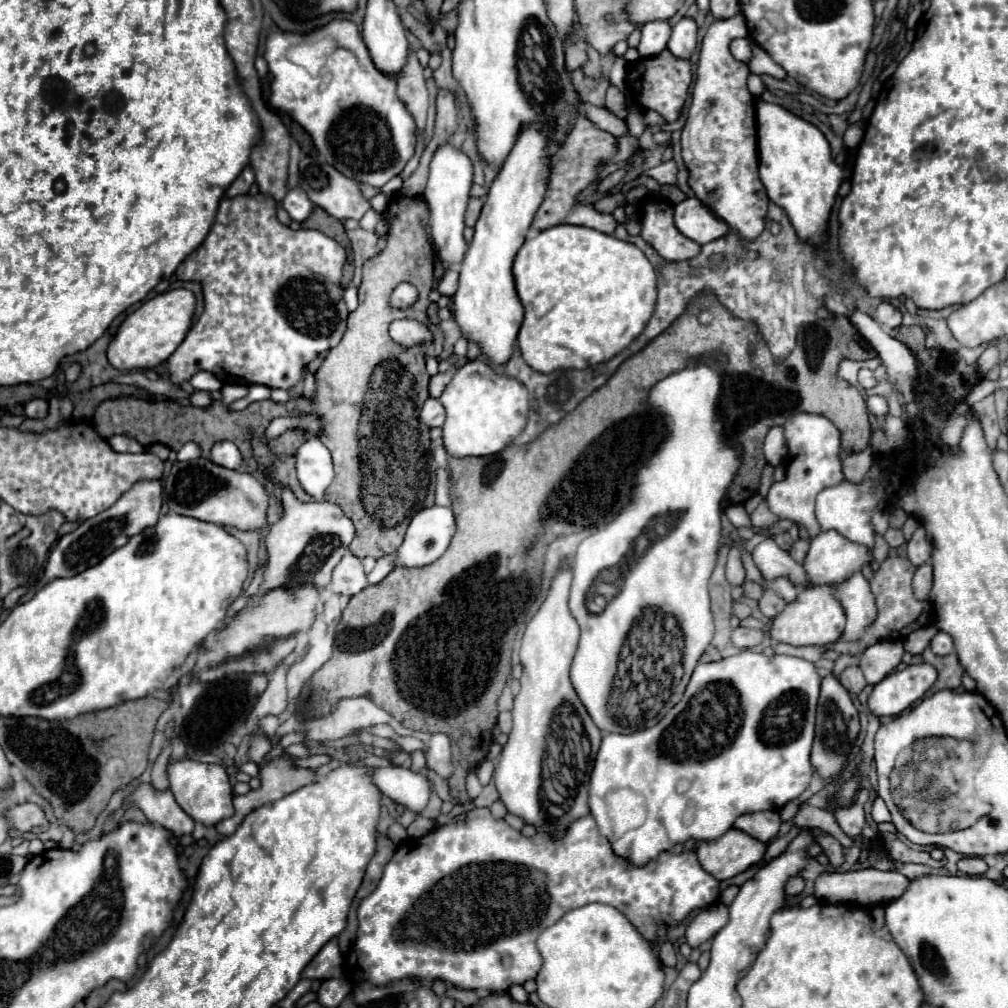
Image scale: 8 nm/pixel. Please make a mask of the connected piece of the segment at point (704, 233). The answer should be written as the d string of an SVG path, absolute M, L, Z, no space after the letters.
M696 197L684 199L674 207L674 221L680 233L694 239L696 243L704 245L714 239L720 239L728 235L730 227L726 221L716 217L704 203L700 203Z

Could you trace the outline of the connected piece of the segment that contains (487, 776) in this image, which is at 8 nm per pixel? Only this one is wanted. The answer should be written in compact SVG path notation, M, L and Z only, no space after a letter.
M484 759L478 765L478 779L480 779L482 785L488 785L488 781L492 779L492 771L494 771L494 763L490 759Z

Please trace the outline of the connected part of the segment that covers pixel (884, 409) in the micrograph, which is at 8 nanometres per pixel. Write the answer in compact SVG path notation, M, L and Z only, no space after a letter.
M868 397L866 399L866 407L868 407L868 413L874 415L876 419L882 419L886 413L888 413L888 405L884 401L884 397Z

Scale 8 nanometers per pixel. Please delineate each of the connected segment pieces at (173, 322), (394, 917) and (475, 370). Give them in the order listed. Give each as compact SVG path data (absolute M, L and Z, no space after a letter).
M172 289L144 301L134 309L120 325L114 341L108 347L108 361L116 369L146 369L156 367L166 361L174 349L184 341L192 325L192 315L196 311L196 297L188 289Z
M474 807L468 811L466 821L438 827L420 839L404 841L396 849L384 867L378 887L358 907L358 967L362 979L370 983L386 985L414 975L418 981L430 977L448 981L460 989L490 989L492 993L500 993L508 991L510 985L522 985L536 977L542 967L536 939L542 929L556 923L566 911L586 903L618 907L646 939L654 941L660 921L676 925L688 919L692 911L714 903L718 895L718 879L702 869L694 849L684 849L682 853L662 851L656 859L638 867L612 851L610 841L600 835L592 815L572 821L564 837L554 839L548 833L526 837L504 819L492 817L488 807Z
M480 359L466 363L454 373L440 401L446 409L442 439L448 455L452 457L494 455L522 433L528 419L526 387L516 379L496 375L494 369Z

